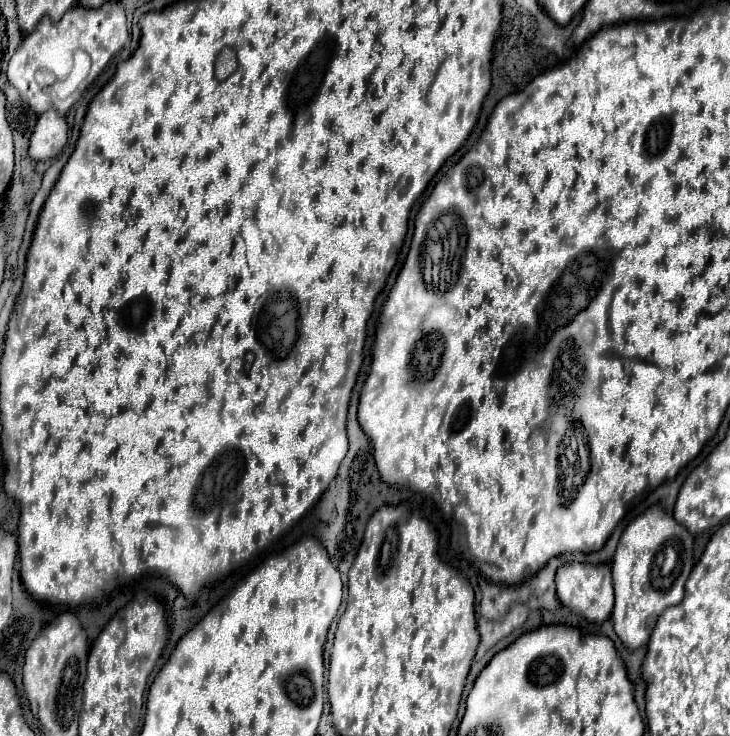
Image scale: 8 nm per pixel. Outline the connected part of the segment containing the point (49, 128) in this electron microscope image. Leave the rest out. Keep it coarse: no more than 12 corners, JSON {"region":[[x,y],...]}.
{"region":[[55,110],[39,116],[29,142],[33,160],[55,158],[69,126]]}

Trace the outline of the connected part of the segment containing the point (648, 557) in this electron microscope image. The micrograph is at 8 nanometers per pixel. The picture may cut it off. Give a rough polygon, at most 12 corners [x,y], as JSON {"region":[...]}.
{"region":[[661,506],[623,530],[615,632],[649,642],[683,600],[693,536]]}

